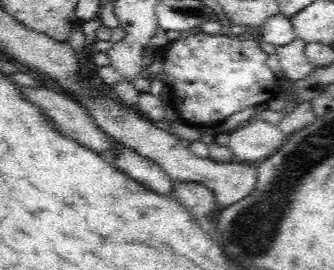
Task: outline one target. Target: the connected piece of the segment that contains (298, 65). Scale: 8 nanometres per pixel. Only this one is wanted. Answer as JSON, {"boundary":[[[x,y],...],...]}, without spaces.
{"boundary":[[[296,38],[296,40],[286,44],[286,46],[275,47],[275,52],[278,55],[279,63],[283,70],[282,72],[290,81],[306,78],[316,67],[306,56],[306,43],[305,40]]]}

